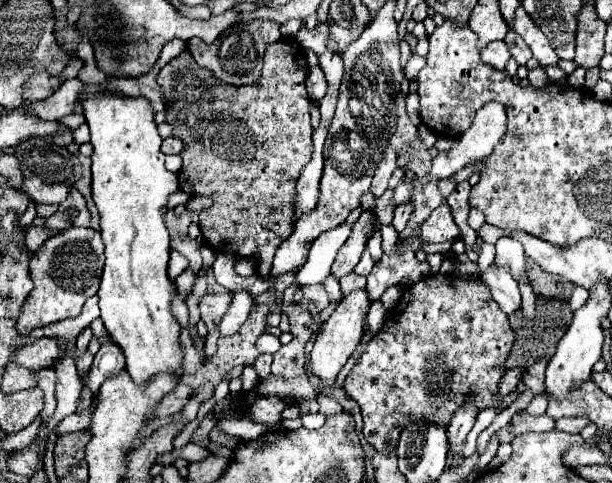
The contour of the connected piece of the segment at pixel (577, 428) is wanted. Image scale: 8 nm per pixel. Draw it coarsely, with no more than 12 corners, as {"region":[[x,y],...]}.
{"region":[[588,417],[556,421],[556,429],[580,433],[590,425]]}

